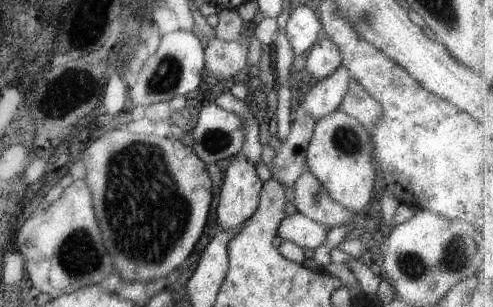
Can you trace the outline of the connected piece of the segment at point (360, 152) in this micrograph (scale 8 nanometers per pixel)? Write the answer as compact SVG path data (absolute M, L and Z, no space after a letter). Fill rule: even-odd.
M336 108L320 117L314 125L306 147L306 165L309 173L323 186L328 196L342 208L359 211L372 199L373 143L369 133L354 117Z

